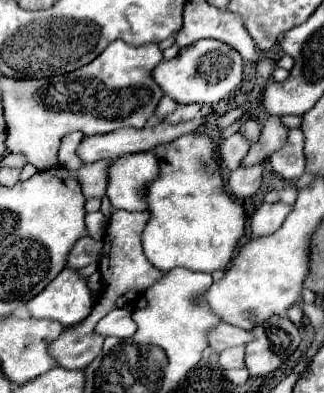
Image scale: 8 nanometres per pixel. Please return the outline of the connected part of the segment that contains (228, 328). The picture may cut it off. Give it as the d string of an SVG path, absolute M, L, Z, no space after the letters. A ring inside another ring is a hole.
M219 323L217 329L213 329L213 333L209 333L209 345L217 353L221 353L229 347L235 347L235 345L247 345L253 339L255 337L251 331L245 331L241 327L229 325L229 323Z

